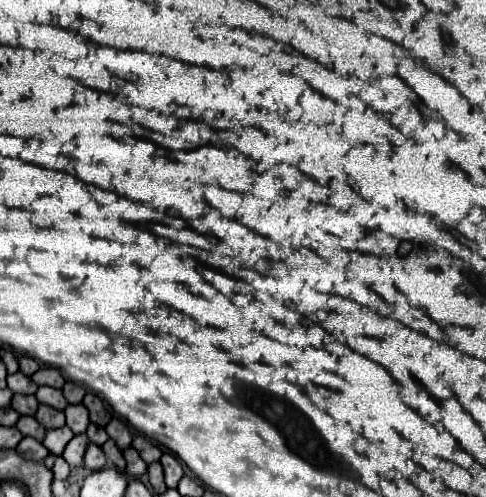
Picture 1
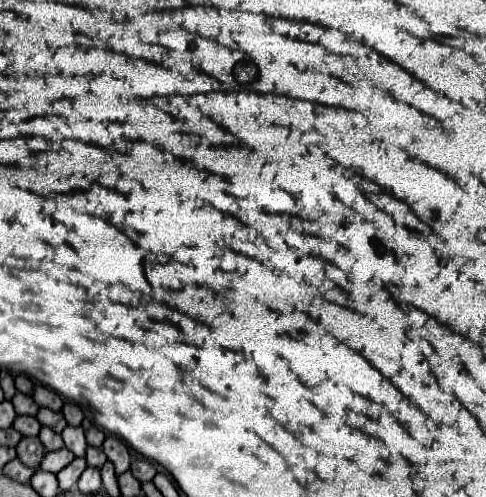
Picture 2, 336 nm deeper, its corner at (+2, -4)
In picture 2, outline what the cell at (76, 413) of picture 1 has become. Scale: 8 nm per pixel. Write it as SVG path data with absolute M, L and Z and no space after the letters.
M66 426L66 428L62 430L62 440L64 440L66 448L74 452L74 456L84 458L88 444L86 444L84 430L82 430L82 428L72 428L72 426Z

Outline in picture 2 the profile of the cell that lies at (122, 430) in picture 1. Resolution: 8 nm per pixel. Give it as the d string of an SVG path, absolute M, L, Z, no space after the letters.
M108 436L108 438L104 440L102 450L104 450L104 454L108 456L108 460L116 466L116 474L118 474L118 476L130 468L130 454L128 454L126 444L124 444L120 438Z

